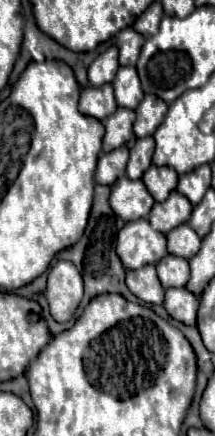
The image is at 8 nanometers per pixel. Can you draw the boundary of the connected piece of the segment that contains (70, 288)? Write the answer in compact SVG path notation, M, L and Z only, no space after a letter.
M56 261L56 265L48 273L48 287L46 287L44 295L48 299L50 313L52 313L52 317L56 321L68 321L74 315L76 307L82 301L82 275L74 267L74 263L70 263L70 261Z

